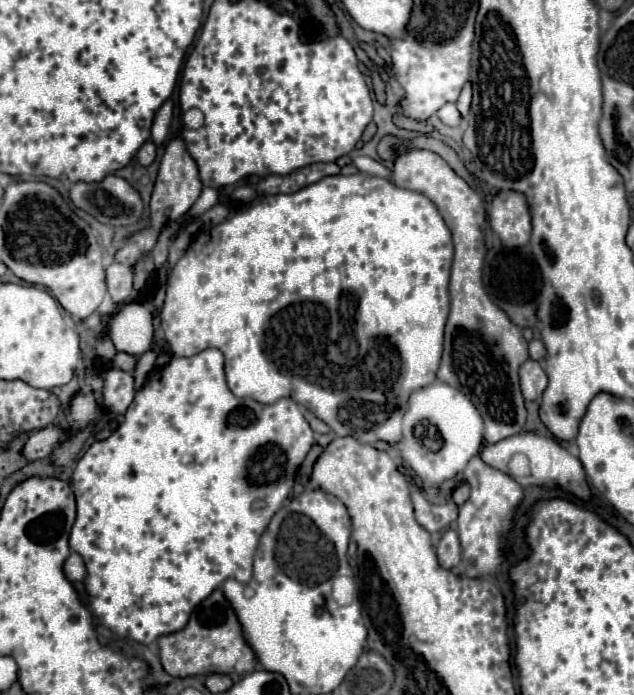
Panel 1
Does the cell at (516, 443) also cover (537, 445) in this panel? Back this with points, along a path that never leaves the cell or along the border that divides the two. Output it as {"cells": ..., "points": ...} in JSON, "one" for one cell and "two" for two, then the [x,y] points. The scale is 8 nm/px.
{"cells":"one","points":[[527,445]]}

